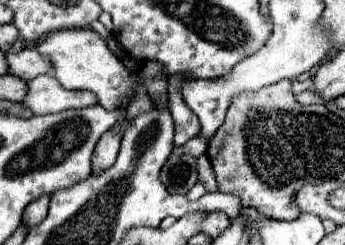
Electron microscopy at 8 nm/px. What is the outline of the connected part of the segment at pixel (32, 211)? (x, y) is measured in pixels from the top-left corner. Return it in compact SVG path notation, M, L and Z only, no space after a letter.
M42 196L40 200L34 200L26 210L24 210L24 216L22 216L22 222L26 222L28 228L40 224L44 220L44 210L48 208L48 202L50 202L50 196Z

